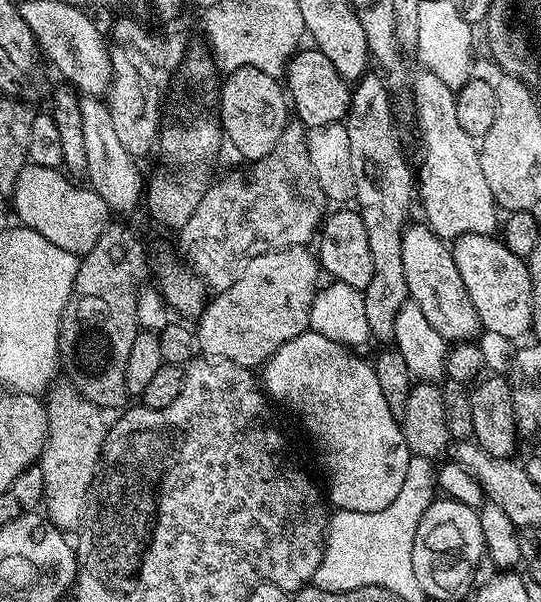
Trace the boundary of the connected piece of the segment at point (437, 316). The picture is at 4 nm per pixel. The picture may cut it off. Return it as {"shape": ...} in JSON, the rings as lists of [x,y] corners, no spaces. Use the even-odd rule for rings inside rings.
{"shape":[[[423,222],[416,225],[409,224],[401,239],[401,250],[403,252],[404,277],[407,280],[409,298],[416,303],[422,314],[428,320],[430,326],[439,332],[447,342],[466,343],[474,339],[474,335],[481,332],[481,321],[478,312],[468,299],[467,288],[460,279],[460,271],[456,268],[453,250],[442,238],[436,236],[429,226]]]}

